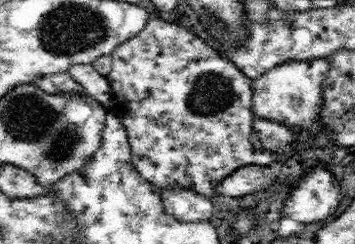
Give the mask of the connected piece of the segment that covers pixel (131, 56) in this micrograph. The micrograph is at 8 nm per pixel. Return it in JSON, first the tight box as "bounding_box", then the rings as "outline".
{"bounding_box":[107,18,286,199],"outline":[[[158,18],[149,19],[146,27],[140,30],[138,34],[116,47],[116,50],[111,54],[111,61],[112,69],[107,75],[111,89],[111,105],[108,111],[118,116],[118,119],[124,125],[128,143],[131,147],[132,164],[136,166],[136,170],[140,172],[140,175],[152,183],[152,185],[159,188],[177,185],[184,189],[193,189],[196,193],[212,199],[212,197],[217,195],[216,187],[218,187],[218,183],[222,183],[230,173],[238,170],[238,167],[252,164],[268,166],[272,161],[286,159],[286,156],[284,156],[286,153],[274,153],[267,149],[254,150],[250,142],[255,116],[252,111],[253,91],[251,83],[253,80],[244,75],[229,59],[222,57],[216,49],[213,49],[211,41],[199,30],[188,25],[185,26],[185,24],[176,25],[176,23],[168,23],[168,21]]]}

